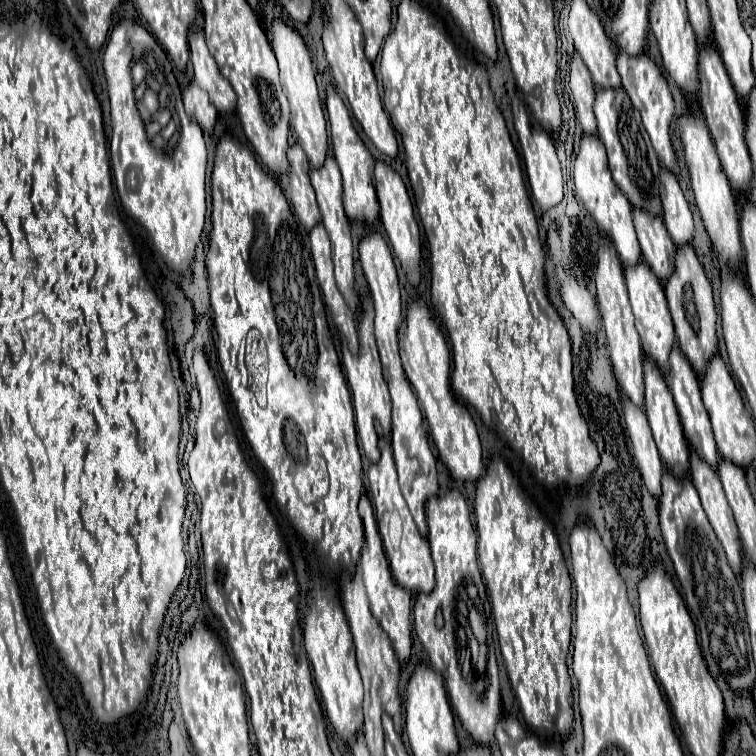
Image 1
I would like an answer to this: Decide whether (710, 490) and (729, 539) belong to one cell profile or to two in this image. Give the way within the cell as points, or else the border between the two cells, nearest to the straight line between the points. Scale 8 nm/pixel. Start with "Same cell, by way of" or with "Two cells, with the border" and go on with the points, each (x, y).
Same cell, by way of (714, 516)

